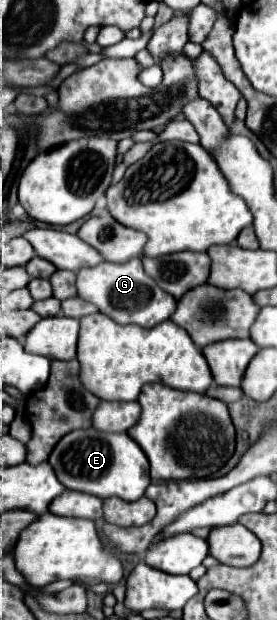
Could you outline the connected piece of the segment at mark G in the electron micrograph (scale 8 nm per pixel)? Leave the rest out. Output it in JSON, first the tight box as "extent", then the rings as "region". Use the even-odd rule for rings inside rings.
{"extent":[77,258,177,328],"region":[[[131,258],[123,264],[101,262],[97,266],[77,270],[77,296],[95,304],[99,312],[119,324],[139,324],[143,328],[157,326],[159,322],[167,320],[177,308],[175,298],[161,290],[157,282],[145,274],[141,258]]]}

